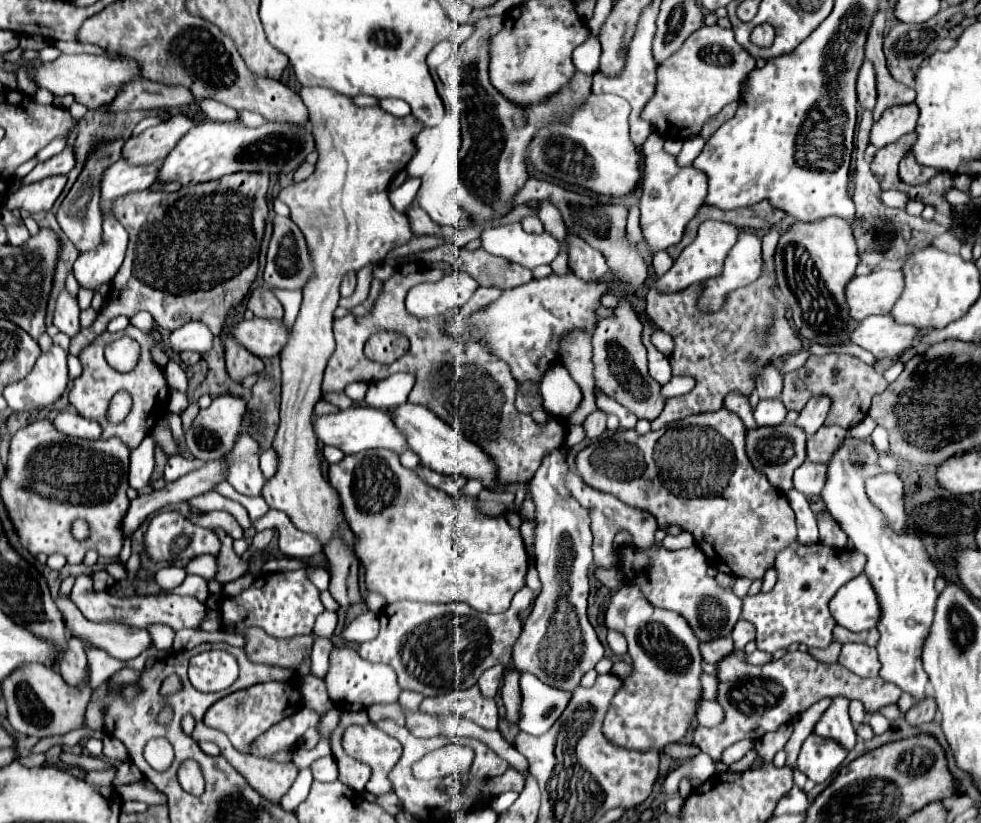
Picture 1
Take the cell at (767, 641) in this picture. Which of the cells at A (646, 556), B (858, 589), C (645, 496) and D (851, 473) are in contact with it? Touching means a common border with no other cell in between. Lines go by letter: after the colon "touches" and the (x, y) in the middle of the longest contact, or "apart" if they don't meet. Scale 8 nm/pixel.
A: touches (741, 608)
B: touches (835, 594)
C: touches (780, 549)
D: touches (864, 556)

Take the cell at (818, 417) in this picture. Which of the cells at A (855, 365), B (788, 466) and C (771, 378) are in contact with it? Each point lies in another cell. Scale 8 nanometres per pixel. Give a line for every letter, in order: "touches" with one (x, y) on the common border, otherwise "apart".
A: touches (817, 396)
B: touches (800, 428)
C: apart

